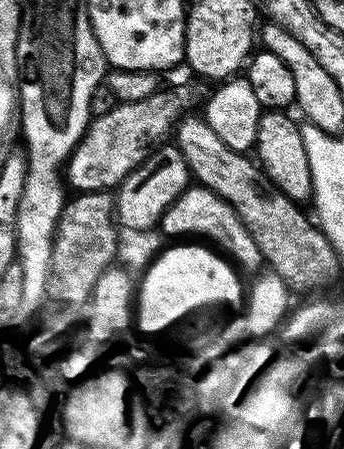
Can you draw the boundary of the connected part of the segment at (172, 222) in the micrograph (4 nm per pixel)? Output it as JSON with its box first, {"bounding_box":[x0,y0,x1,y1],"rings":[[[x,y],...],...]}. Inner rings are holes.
{"bounding_box":[159,186,263,273],"rings":[[[190,186],[190,188],[161,215],[159,232],[162,232],[165,236],[177,236],[173,238],[205,238],[201,236],[210,236],[210,238],[214,240],[212,243],[216,245],[242,273],[253,271],[253,273],[256,273],[258,271],[256,268],[259,266],[262,267],[263,264],[260,250],[256,246],[254,239],[251,238],[251,234],[248,233],[247,226],[240,220],[239,214],[223,197],[207,187]]]}

